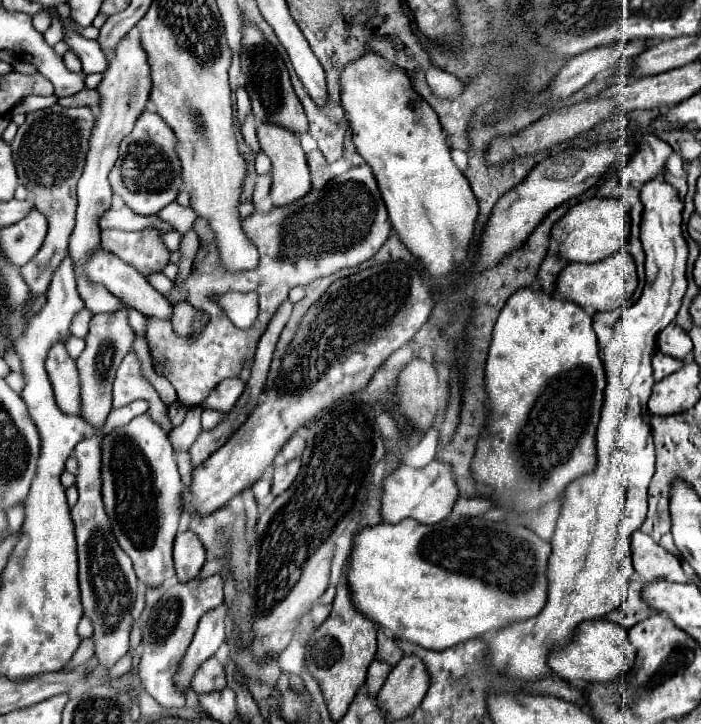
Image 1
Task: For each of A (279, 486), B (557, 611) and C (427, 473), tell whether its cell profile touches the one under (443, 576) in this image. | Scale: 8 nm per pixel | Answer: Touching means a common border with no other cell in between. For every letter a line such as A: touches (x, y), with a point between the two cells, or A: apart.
A: apart
B: touches (547, 593)
C: touches (418, 521)

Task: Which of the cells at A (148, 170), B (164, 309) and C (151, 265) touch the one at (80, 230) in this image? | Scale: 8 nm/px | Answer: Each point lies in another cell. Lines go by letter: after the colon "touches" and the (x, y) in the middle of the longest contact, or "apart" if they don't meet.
A: touches (118, 149)
B: touches (97, 282)
C: touches (99, 238)

